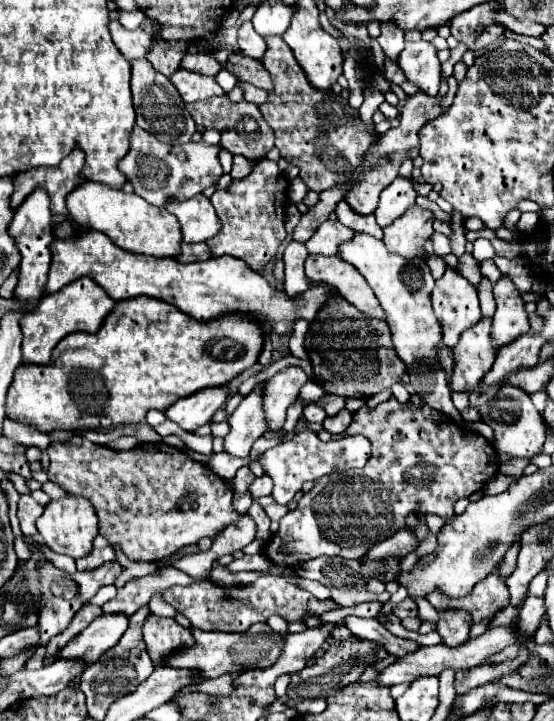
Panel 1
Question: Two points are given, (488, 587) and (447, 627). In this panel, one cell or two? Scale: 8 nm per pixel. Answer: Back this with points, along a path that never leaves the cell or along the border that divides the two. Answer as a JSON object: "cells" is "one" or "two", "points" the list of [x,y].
{"cells":"two","points":[[439,613],[454,611],[464,612],[467,614],[468,617],[470,617],[472,625]]}

